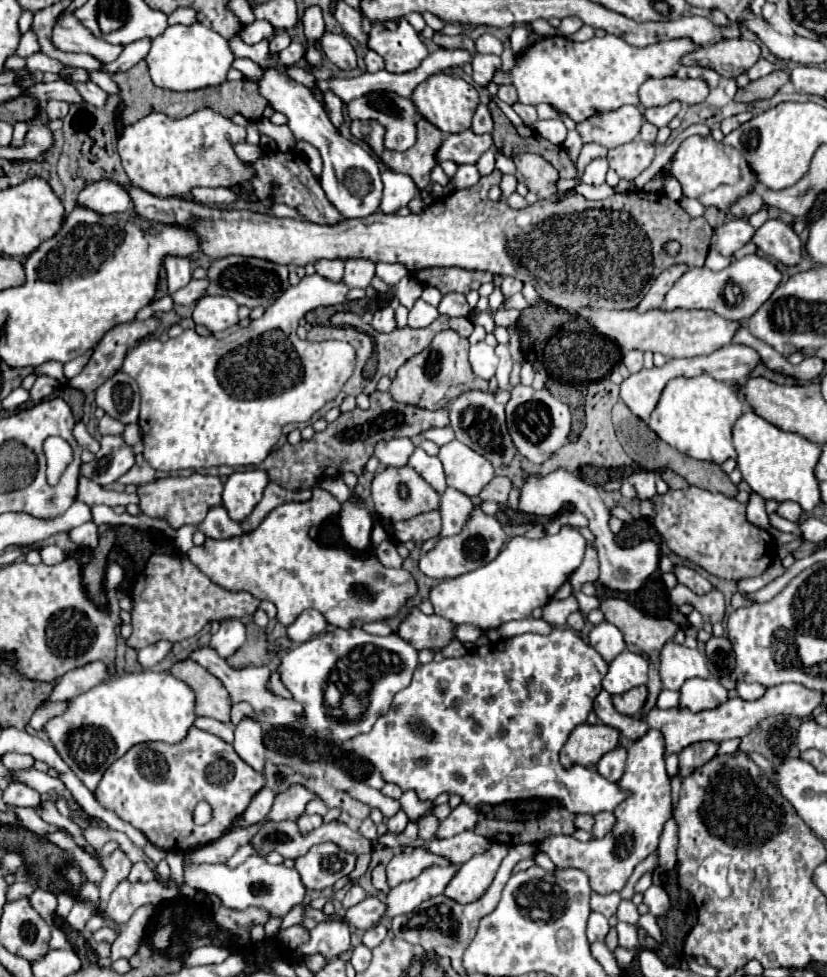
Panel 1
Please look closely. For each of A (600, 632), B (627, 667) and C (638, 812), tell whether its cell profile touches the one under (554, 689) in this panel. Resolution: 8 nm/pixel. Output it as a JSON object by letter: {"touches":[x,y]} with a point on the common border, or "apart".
{"A":{"touches":[597,651]},"B":{"touches":[604,675]},"C":{"touches":[624,798]}}

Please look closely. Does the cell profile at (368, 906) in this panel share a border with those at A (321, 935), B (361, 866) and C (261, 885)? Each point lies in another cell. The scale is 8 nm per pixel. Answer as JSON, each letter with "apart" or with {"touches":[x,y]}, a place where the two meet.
{"A":{"touches":[347,924]},"B":"apart","C":"apart"}

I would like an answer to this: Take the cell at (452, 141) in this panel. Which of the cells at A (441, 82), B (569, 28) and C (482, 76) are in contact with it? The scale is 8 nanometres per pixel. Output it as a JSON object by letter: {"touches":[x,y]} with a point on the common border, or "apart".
{"A":{"touches":[459,131]},"B":"apart","C":"apart"}

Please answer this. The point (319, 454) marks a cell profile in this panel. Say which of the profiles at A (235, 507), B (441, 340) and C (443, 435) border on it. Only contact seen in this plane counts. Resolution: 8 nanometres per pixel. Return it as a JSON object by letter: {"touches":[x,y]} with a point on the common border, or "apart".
{"A":{"touches":[265,470]},"B":{"touches":[412,404]},"C":{"touches":[435,426]}}

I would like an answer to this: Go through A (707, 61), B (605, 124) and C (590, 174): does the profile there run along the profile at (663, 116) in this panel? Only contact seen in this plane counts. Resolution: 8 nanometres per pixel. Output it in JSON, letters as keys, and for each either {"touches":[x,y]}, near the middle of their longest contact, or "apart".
{"A":"apart","B":{"touches":[643,114]},"C":"apart"}

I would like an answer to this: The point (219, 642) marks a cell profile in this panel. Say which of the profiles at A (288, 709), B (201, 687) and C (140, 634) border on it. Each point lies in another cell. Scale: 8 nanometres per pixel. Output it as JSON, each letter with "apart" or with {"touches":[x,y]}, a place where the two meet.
{"A":{"touches":[215,651]},"B":"apart","C":{"touches":[233,618]}}

